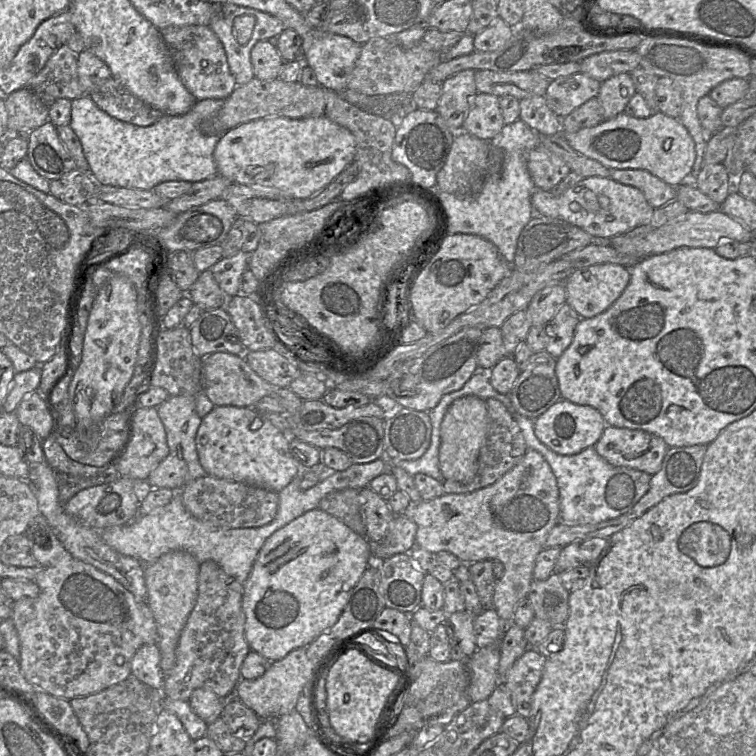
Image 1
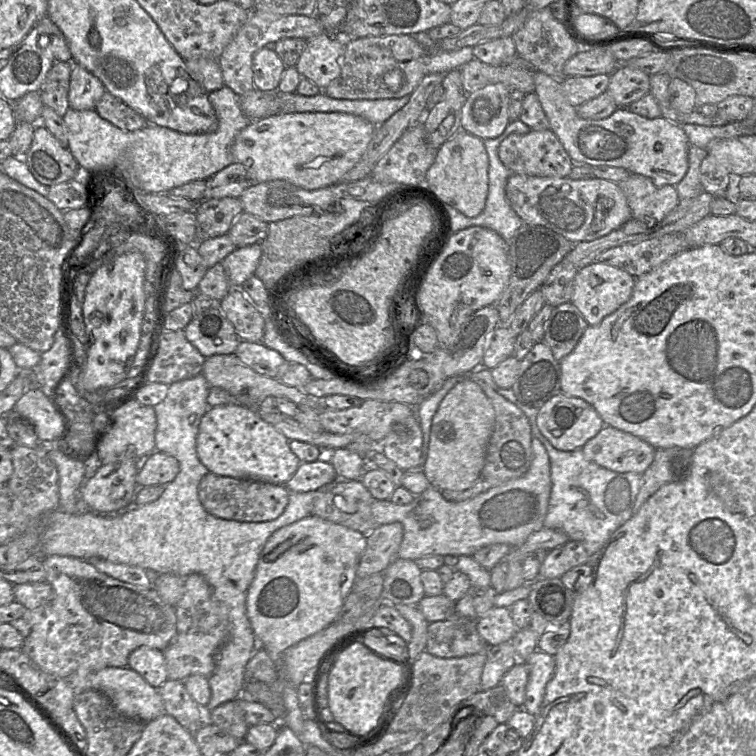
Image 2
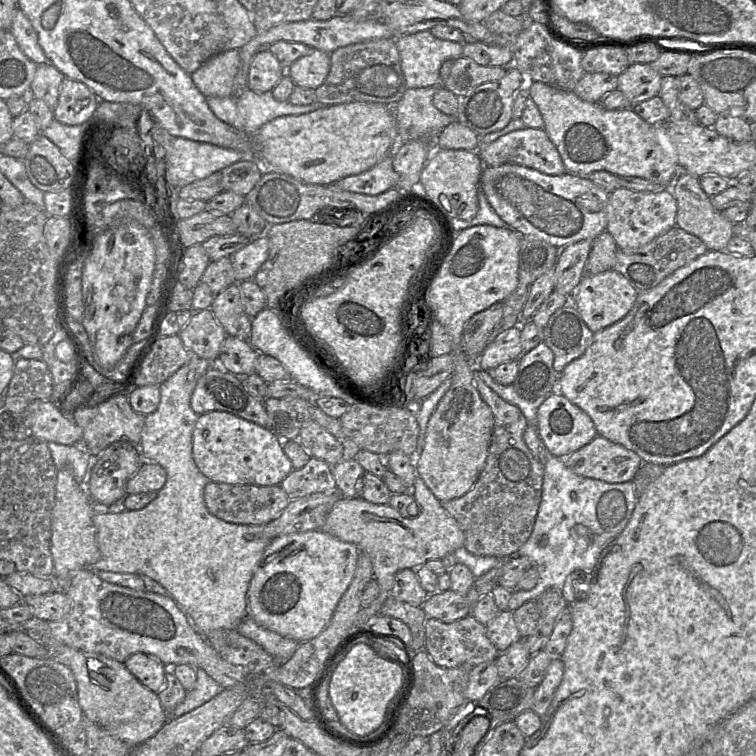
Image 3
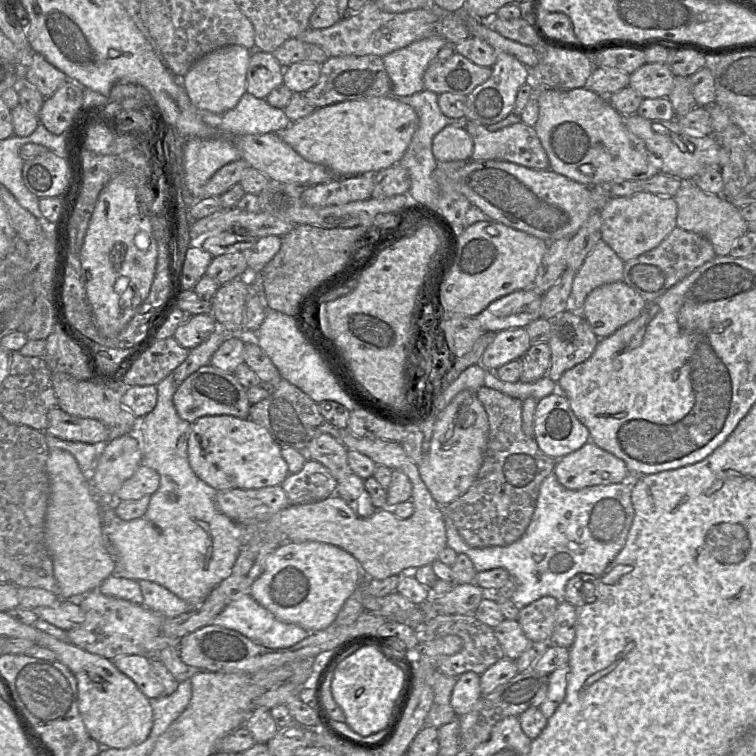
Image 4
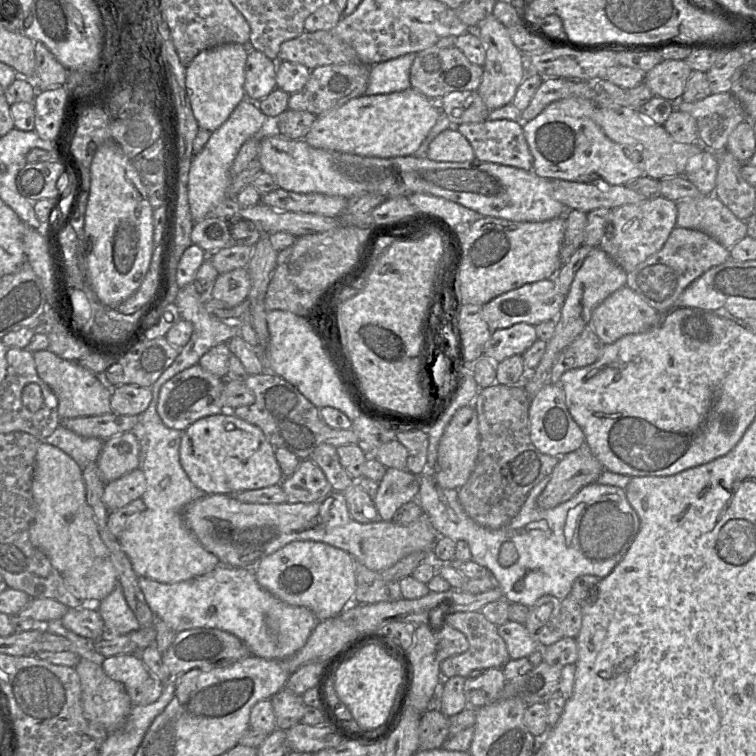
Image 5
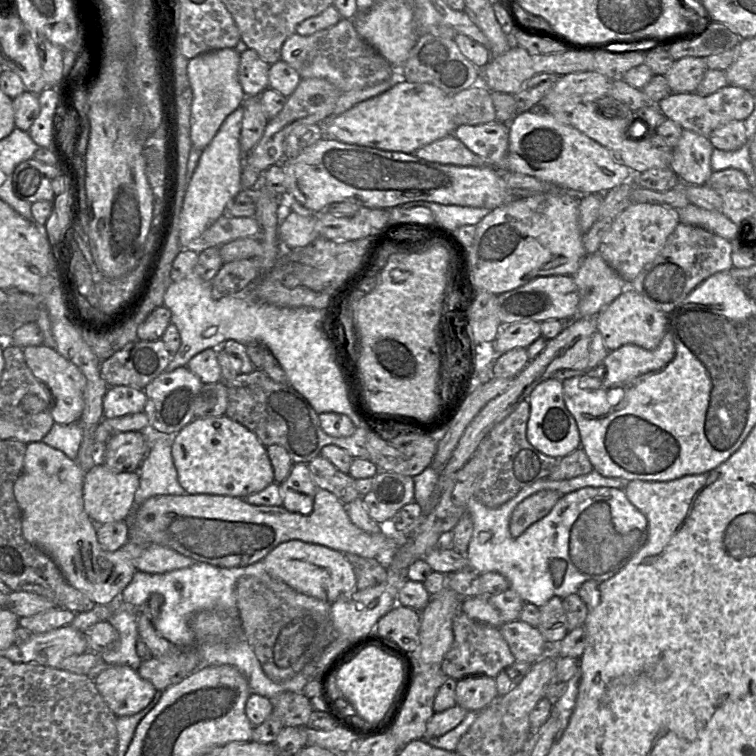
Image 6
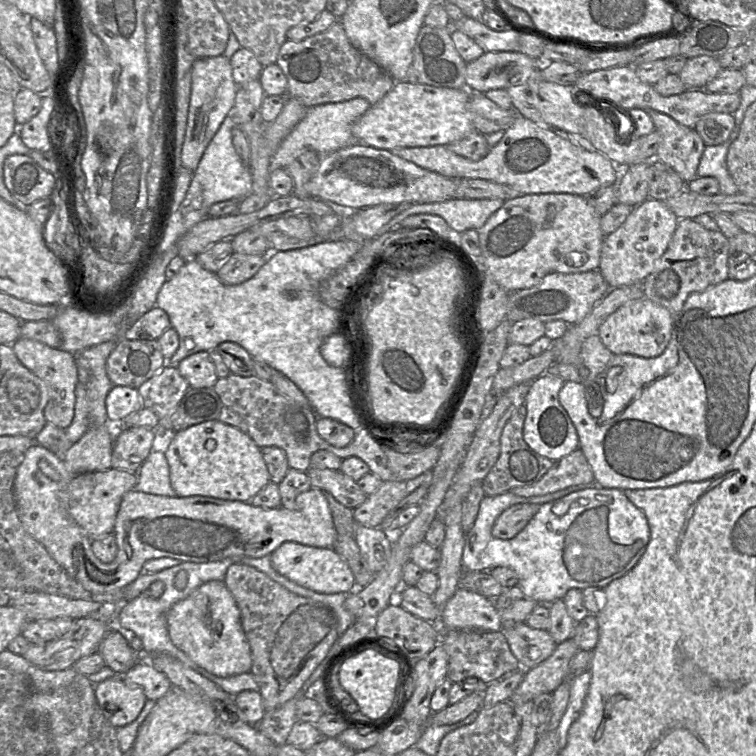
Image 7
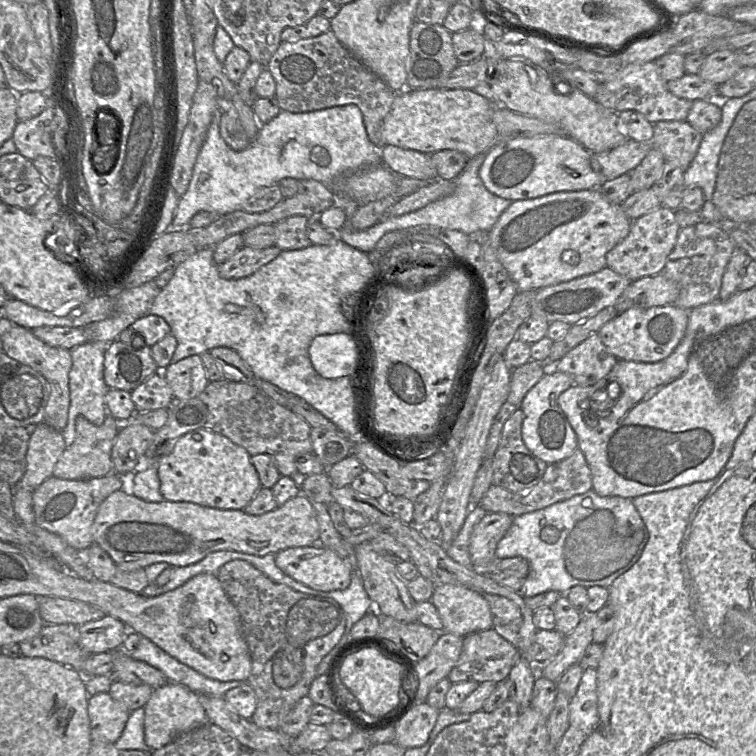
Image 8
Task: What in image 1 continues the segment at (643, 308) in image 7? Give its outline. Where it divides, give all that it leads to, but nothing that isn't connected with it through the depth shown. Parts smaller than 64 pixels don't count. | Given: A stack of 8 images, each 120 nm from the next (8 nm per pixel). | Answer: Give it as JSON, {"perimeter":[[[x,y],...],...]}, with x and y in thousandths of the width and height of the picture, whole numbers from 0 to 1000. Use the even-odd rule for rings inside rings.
{"perimeter":[[[811,348],[761,356],[746,374],[749,401],[767,421],[787,419],[820,393],[833,366],[833,354]]]}

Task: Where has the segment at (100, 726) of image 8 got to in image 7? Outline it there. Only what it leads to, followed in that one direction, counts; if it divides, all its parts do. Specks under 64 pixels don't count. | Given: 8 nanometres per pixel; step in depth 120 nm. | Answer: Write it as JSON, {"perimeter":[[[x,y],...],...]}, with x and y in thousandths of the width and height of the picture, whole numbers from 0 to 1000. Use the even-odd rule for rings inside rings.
{"perimeter":[[[157,893],[127,905],[124,918],[130,934],[152,963],[176,955],[194,927],[185,909],[169,906]]]}

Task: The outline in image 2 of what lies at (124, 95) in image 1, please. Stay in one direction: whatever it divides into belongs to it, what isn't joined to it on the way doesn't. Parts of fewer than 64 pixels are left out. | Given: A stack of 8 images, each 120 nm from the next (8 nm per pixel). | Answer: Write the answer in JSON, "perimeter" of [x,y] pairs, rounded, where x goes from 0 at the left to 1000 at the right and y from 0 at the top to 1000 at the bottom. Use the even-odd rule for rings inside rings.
{"perimeter":[[[140,120],[126,142],[132,155],[163,173],[179,173],[192,168],[194,159],[180,146]]]}

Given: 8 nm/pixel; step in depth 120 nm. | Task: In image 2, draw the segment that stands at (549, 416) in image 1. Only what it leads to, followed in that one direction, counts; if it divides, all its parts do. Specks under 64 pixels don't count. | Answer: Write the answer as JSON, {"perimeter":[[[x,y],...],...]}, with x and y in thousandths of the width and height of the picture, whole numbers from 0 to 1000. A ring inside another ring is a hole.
{"perimeter":[[[739,520],[724,529],[712,542],[709,561],[731,593],[758,597],[769,594],[778,582],[788,577],[798,566],[799,558],[775,530]]]}

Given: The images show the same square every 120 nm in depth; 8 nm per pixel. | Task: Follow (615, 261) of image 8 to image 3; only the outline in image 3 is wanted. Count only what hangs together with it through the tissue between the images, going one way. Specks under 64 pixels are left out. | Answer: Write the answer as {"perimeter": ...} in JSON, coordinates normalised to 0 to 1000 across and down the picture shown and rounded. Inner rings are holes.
{"perimeter":[[[819,247],[807,255],[804,269],[804,295],[802,304],[812,315],[820,331],[837,331],[860,321],[894,298],[896,266],[885,249],[870,253],[839,253]]]}

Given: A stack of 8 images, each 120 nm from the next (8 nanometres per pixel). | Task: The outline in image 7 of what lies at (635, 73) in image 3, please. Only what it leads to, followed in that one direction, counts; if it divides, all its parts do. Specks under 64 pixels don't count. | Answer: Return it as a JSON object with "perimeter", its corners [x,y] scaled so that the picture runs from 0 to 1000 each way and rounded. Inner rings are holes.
{"perimeter":[[[925,74],[909,78],[907,85],[897,99],[909,119],[931,118],[954,91],[955,89],[948,77]]]}

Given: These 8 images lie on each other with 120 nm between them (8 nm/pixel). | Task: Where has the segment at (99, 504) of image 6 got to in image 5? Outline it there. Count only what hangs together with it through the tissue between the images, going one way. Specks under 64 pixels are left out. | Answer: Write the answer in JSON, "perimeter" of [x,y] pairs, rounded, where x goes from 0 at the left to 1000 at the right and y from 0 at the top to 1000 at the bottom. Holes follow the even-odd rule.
{"perimeter":[[[187,619],[139,639],[136,665],[144,676],[159,673],[188,657],[193,649],[193,632]]]}

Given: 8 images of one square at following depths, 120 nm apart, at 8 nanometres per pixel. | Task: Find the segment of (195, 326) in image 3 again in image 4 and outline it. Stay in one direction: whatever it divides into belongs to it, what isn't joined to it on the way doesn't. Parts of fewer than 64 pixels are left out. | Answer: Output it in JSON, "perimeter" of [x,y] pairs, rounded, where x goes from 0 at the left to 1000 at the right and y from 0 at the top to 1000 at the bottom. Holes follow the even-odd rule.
{"perimeter":[[[279,415],[253,417],[250,423],[239,429],[230,439],[229,447],[243,460],[254,462],[271,451],[290,431]]]}

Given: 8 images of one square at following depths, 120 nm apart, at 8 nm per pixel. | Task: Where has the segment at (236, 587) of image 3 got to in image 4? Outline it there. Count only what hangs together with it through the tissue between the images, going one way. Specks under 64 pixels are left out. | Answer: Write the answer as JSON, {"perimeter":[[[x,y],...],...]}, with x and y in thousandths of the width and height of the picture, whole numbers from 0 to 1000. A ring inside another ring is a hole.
{"perimeter":[[[288,433],[283,439],[278,442],[278,444],[269,451],[262,458],[250,462],[247,474],[229,491],[226,491],[216,503],[213,503],[208,509],[208,532],[204,541],[193,548],[188,554],[184,554],[184,563],[181,569],[181,575],[187,583],[188,589],[188,614],[201,619],[205,622],[212,630],[212,642],[206,651],[204,651],[200,657],[194,671],[192,680],[183,685],[173,689],[161,689],[151,684],[149,673],[147,685],[140,689],[140,720],[143,720],[143,725],[146,728],[146,733],[152,741],[152,755],[151,761],[157,763],[173,766],[173,767],[196,767],[205,771],[212,772],[213,775],[218,776],[233,788],[239,791],[241,794],[257,799],[263,800],[269,798],[280,780],[290,774],[298,765],[300,765],[304,758],[306,753],[316,735],[316,731],[321,724],[321,700],[319,694],[312,692],[310,688],[304,687],[303,684],[298,683],[288,672],[286,665],[287,652],[284,647],[279,643],[269,638],[265,632],[259,630],[257,623],[254,622],[250,610],[249,610],[249,601],[247,601],[247,590],[249,590],[249,579],[253,573],[253,560],[249,557],[242,556],[234,548],[231,537],[229,534],[229,522],[238,508],[254,493],[261,491],[265,485],[278,481],[278,475],[283,466],[288,462],[288,459],[296,452],[296,450],[303,443],[317,443],[317,442],[303,442],[299,440],[295,435]]]}

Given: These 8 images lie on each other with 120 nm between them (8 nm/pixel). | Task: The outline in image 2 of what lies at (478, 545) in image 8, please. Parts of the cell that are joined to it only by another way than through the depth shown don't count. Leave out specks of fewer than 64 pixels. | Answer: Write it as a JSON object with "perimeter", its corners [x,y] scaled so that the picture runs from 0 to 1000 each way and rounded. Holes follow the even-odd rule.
{"perimeter":[[[799,563],[769,593],[788,615],[815,626],[849,628],[865,608],[868,595],[829,571]]]}

